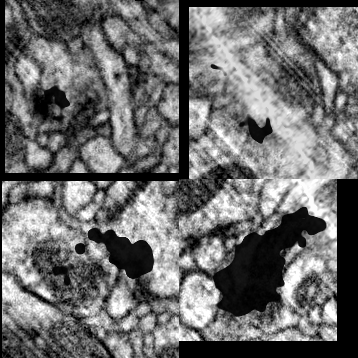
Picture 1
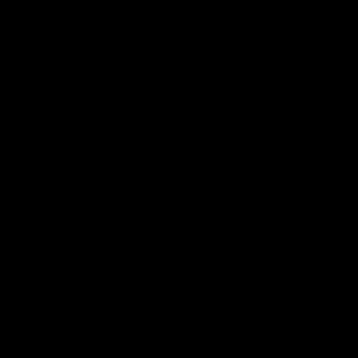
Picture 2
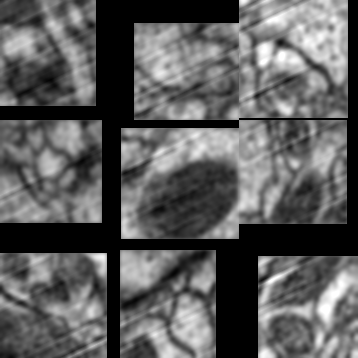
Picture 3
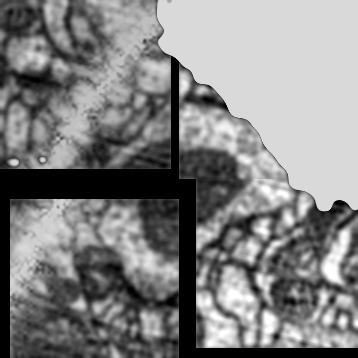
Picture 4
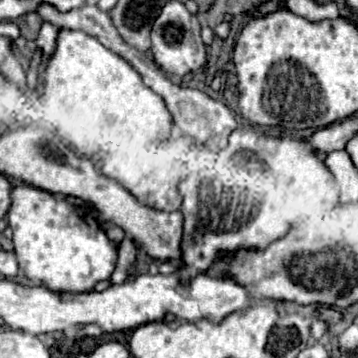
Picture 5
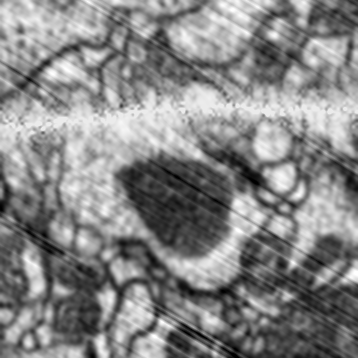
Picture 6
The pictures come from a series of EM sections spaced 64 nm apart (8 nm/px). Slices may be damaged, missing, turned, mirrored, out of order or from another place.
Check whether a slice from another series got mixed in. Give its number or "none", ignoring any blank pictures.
5

